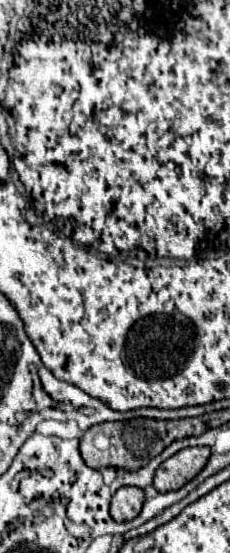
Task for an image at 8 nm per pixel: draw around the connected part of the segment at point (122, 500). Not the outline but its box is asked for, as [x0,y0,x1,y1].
[111,486,145,522]

